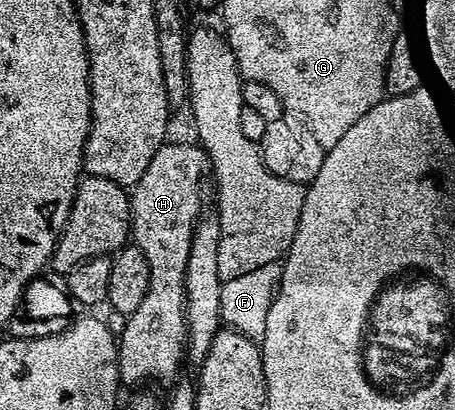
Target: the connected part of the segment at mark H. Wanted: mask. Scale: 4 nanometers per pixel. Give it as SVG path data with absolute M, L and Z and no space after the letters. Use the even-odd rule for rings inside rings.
M170 142L159 146L152 156L148 168L140 176L138 183L129 191L130 232L133 245L144 252L144 260L148 260L148 292L144 292L144 300L140 308L132 312L126 319L126 327L122 335L117 335L118 343L118 377L130 388L138 388L141 382L166 382L179 373L178 364L184 358L186 345L185 312L185 265L188 264L189 246L193 238L195 225L199 221L198 209L202 206L202 177L207 177L208 163L202 147L190 142Z

